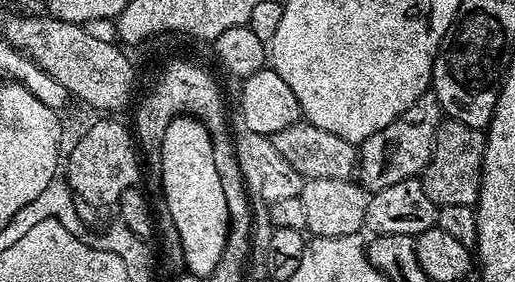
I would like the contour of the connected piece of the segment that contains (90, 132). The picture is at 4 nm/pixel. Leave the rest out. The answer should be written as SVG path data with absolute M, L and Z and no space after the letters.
M101 117L77 139L73 148L68 148L67 162L63 175L70 190L82 204L90 203L93 207L105 207L108 203L116 204L120 195L128 187L138 186L143 175L143 163L139 158L139 148L135 135L128 126L120 123L117 117Z

